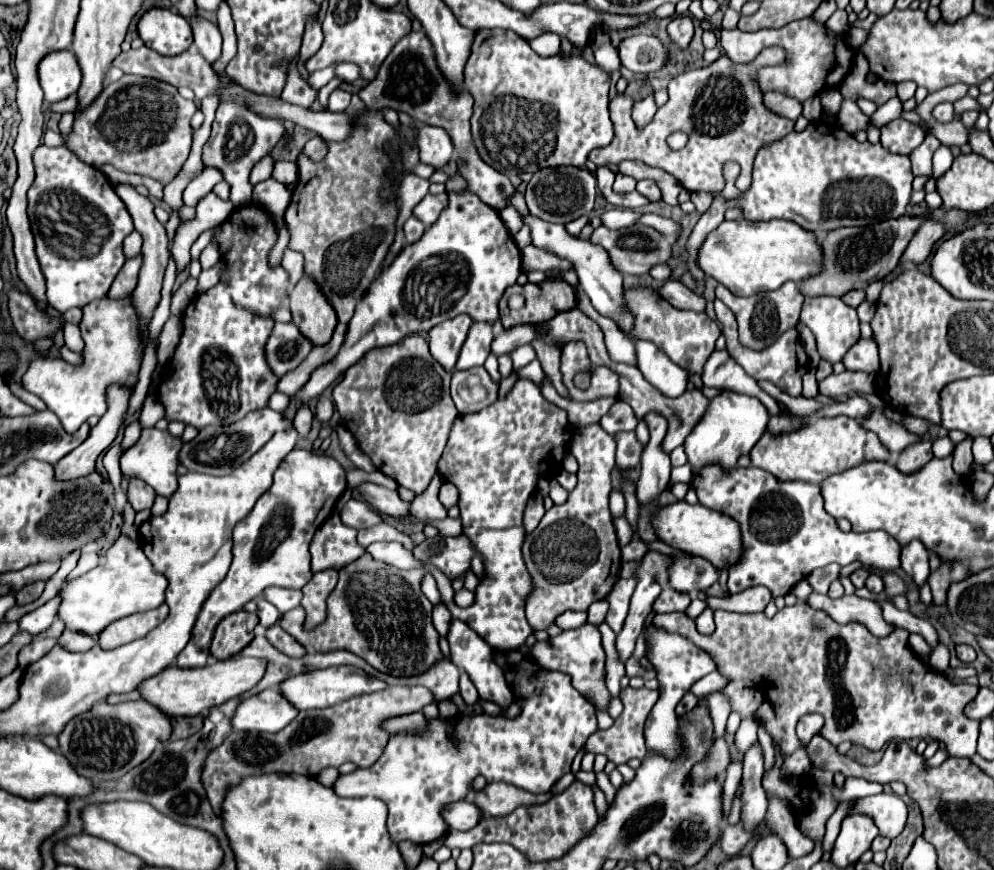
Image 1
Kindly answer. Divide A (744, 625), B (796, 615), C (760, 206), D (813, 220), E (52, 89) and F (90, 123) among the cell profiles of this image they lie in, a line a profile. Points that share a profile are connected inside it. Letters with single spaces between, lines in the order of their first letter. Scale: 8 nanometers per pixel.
A B
C D
E
F

